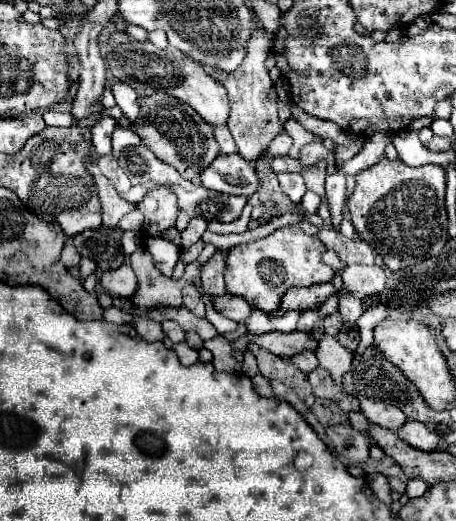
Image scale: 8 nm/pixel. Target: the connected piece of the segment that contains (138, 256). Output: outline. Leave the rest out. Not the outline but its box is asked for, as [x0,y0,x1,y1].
[131,248,203,310]

